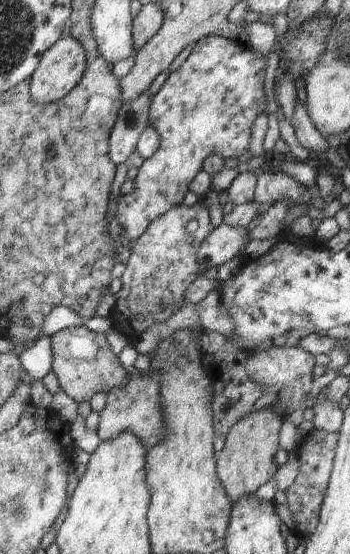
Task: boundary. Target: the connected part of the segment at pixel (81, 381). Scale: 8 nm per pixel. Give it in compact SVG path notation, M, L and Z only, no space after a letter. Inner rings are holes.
M76 325L51 335L49 342L53 352L52 370L60 388L78 404L90 402L97 392L108 393L112 388L125 386L130 379L119 357L111 351L104 334L97 334L81 325Z

